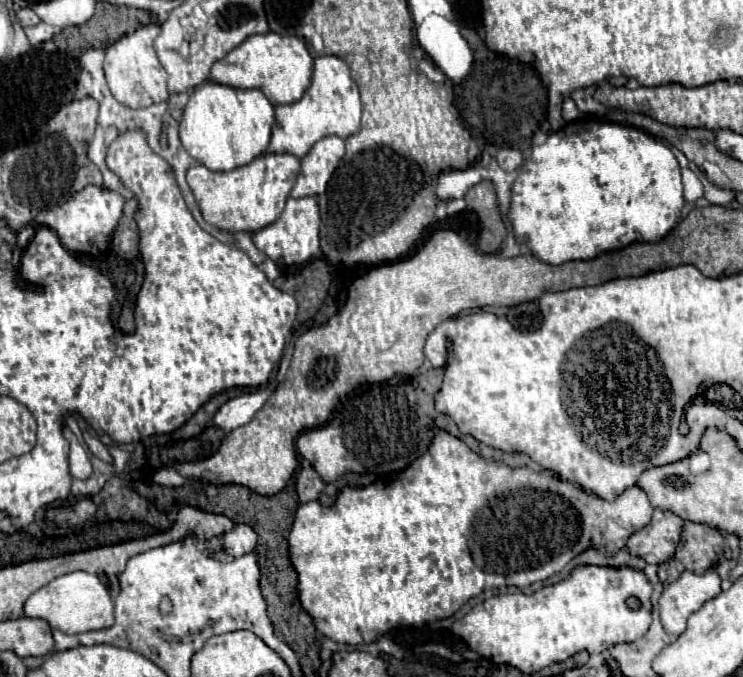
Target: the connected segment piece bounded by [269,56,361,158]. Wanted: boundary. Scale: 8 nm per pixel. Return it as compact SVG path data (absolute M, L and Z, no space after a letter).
M319 56L315 58L315 70L309 90L301 100L293 104L275 106L275 124L271 132L269 150L271 152L287 152L297 158L303 158L309 148L321 140L323 136L335 134L339 138L347 138L359 130L361 122L361 100L357 84L351 78L351 70L345 60L339 56Z

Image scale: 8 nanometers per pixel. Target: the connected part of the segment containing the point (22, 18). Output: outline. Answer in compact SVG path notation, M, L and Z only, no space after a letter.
M21 8L21 10L17 12L17 20L19 20L21 26L35 26L35 24L41 22L39 16L37 16L31 8Z

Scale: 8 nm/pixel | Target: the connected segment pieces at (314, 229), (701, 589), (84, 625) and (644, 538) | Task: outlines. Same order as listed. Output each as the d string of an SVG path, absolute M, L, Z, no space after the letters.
M287 198L287 204L277 218L277 222L257 230L253 234L253 244L267 254L273 262L291 266L291 264L303 264L311 258L321 256L319 248L319 206L315 198Z
M713 568L705 570L703 574L683 572L675 582L665 586L659 598L661 622L665 630L679 636L687 628L687 618L719 592L721 578Z
M71 572L51 580L47 586L31 594L25 602L25 616L47 620L51 628L59 628L65 634L81 634L109 628L113 624L113 600L97 574Z
M655 510L651 522L629 538L627 552L643 558L647 564L663 564L675 554L681 526L683 520L679 516Z

